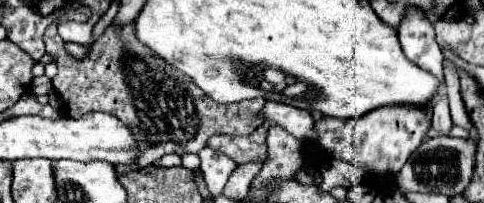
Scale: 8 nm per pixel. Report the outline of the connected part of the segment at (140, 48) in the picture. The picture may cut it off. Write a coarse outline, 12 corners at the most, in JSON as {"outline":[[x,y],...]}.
{"outline":[[107,26],[83,60],[45,46],[67,116],[119,116],[139,166],[263,124],[263,98],[215,104]]}

